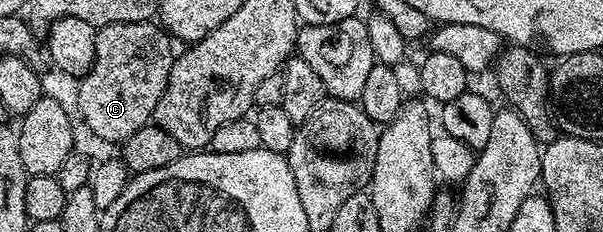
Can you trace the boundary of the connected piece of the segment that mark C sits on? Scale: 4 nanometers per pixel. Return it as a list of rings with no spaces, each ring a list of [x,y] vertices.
[[[150,20],[113,22],[102,26],[97,29],[96,58],[92,68],[77,83],[78,110],[82,113],[87,128],[96,137],[103,138],[106,142],[121,144],[128,136],[132,136],[132,132],[140,132],[140,128],[151,125],[156,104],[168,84],[168,76],[176,57],[176,50],[170,47],[171,35],[167,34],[161,25]]]

